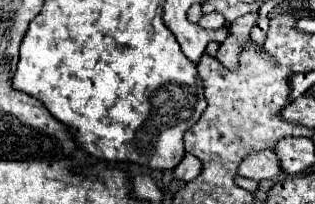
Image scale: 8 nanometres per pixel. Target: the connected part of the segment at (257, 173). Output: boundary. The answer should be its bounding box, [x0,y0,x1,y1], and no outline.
[239,149,281,181]

